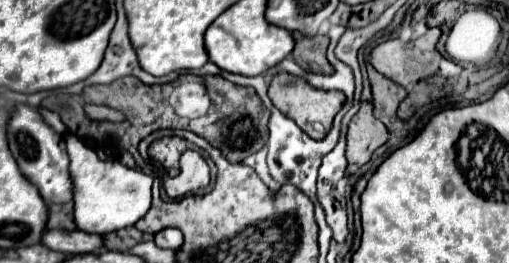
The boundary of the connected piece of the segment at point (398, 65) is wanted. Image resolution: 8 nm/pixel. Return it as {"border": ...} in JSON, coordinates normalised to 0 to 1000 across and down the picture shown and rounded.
{"border":[[[853,103],[853,110],[841,110],[841,125],[837,125],[833,141],[821,141],[821,148],[813,148],[813,156],[806,156],[806,163],[790,163],[786,148],[766,148],[766,156],[758,156],[758,163],[747,163],[747,171],[731,194],[727,240],[731,240],[754,293],[778,308],[778,316],[790,323],[790,331],[806,331],[806,323],[813,323],[817,308],[825,308],[825,300],[833,300],[833,293],[849,293],[849,285],[861,278],[861,240],[864,240],[868,209],[861,202],[857,163],[861,163],[864,133],[868,133],[868,118]]]}

